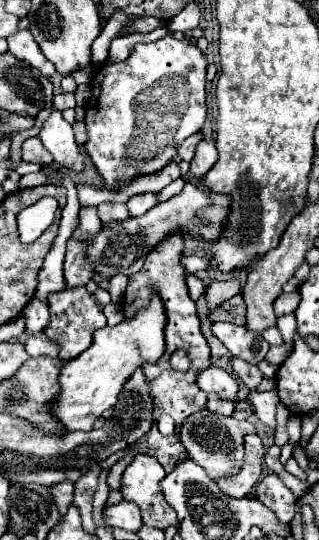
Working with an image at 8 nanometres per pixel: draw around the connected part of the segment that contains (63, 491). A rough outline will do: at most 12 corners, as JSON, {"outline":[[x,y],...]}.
{"outline":[[64,480],[50,486],[54,504],[66,514],[74,500],[74,484]]}

